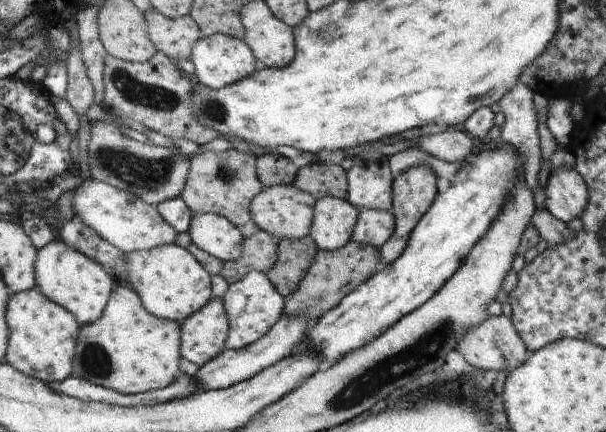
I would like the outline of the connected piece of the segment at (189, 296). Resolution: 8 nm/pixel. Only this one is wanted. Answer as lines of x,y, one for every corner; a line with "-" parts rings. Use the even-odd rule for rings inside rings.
176,243
160,245
148,251
124,253
124,261
125,281
132,285
150,315
174,321
181,326
185,319
200,311
213,297
210,274
186,248

